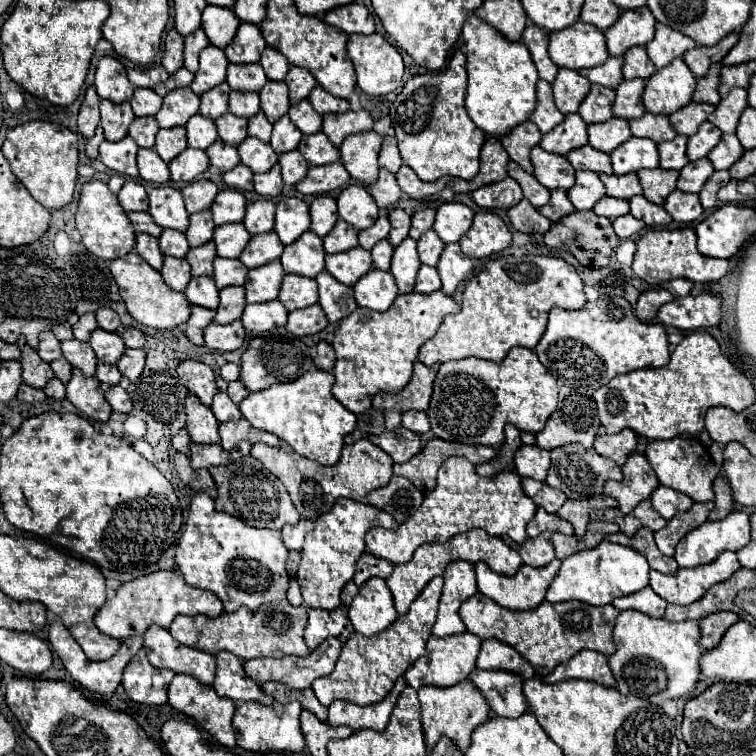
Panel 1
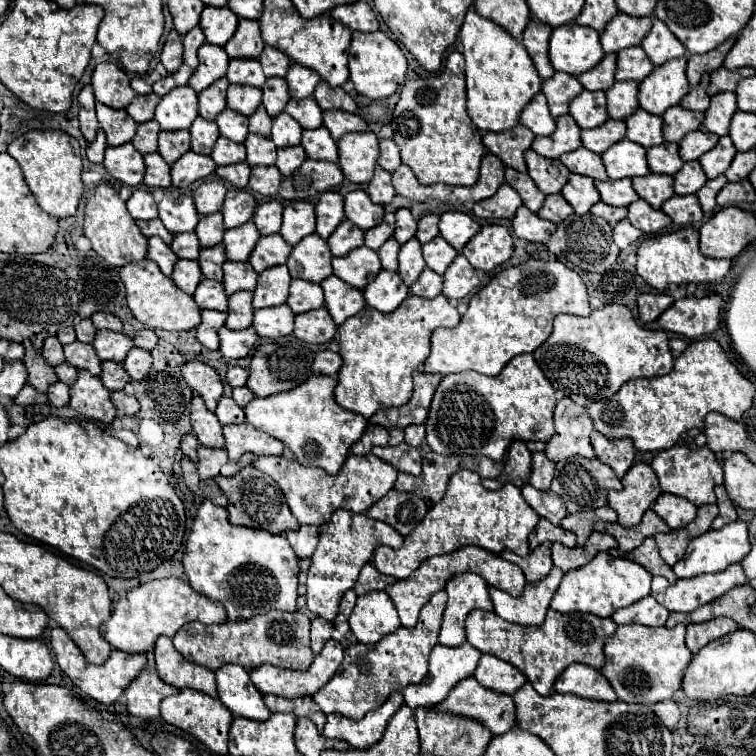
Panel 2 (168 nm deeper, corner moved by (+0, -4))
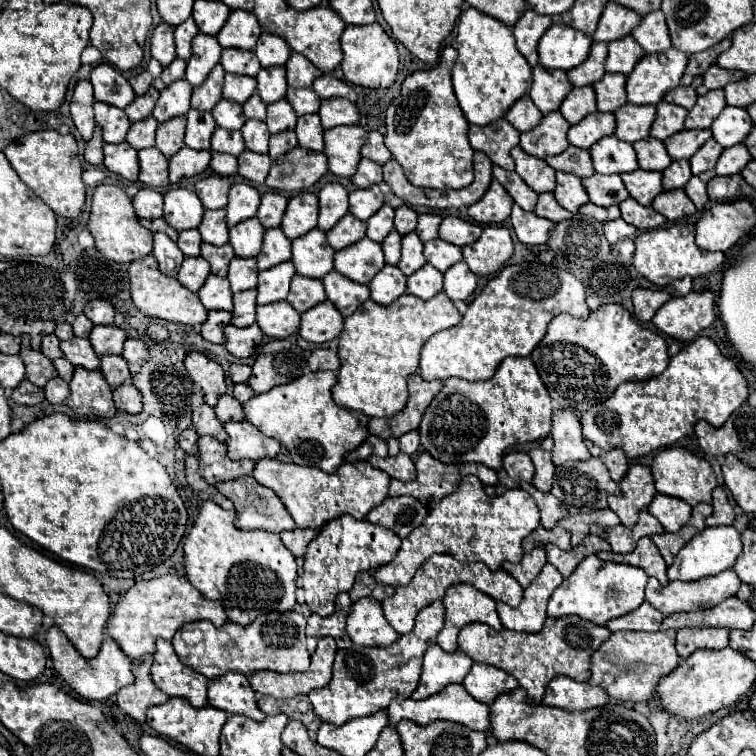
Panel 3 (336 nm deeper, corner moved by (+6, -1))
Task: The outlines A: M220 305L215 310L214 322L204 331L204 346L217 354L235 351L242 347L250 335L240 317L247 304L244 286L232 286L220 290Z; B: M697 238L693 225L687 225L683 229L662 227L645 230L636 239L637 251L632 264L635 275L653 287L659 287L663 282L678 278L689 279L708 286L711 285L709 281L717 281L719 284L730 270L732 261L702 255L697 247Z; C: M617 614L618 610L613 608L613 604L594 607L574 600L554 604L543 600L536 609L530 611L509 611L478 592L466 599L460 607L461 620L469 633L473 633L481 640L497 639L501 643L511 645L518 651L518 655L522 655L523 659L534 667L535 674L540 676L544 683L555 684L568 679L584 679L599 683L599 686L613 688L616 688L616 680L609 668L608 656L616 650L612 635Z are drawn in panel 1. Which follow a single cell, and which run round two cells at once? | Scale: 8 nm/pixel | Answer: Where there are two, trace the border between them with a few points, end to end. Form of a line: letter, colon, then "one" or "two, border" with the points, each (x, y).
A: two, border (239, 319), (237, 318), (228, 324), (214, 322)
B: one
C: two, border (607, 656), (596, 650), (579, 650), (565, 662), (540, 676)

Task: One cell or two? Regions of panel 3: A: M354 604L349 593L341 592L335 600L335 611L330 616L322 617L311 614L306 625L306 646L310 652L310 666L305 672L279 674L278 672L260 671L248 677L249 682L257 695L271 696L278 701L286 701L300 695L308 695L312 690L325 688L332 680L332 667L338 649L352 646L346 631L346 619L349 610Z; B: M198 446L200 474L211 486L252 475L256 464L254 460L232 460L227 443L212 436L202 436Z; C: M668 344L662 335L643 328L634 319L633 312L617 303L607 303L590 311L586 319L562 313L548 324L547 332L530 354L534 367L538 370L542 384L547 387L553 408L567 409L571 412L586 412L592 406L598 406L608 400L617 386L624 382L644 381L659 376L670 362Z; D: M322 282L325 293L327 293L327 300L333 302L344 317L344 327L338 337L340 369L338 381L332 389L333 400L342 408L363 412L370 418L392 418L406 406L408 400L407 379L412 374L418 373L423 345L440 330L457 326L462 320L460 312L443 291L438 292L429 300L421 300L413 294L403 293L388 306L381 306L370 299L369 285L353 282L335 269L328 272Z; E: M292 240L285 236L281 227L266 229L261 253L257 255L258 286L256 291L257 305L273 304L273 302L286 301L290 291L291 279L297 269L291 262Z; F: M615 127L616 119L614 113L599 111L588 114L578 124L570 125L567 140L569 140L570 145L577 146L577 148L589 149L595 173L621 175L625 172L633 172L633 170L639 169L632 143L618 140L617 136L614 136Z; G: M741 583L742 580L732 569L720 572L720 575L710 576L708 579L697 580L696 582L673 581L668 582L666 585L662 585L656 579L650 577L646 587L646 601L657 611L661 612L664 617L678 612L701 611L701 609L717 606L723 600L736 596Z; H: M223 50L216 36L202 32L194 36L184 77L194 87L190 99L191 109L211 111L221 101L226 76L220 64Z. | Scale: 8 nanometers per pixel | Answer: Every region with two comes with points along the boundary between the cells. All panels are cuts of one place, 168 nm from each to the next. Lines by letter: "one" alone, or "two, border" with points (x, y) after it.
A: two, border (338, 648), (330, 636), (325, 636), (317, 643), (311, 655)
B: one
C: one
D: two, border (369, 299), (353, 313), (344, 317)
E: two, border (290, 261), (283, 261), (273, 267), (260, 271)
F: two, border (613, 135), (605, 135), (587, 148)
G: one
H: two, border (219, 63), (208, 72), (205, 79), (199, 85), (194, 87)

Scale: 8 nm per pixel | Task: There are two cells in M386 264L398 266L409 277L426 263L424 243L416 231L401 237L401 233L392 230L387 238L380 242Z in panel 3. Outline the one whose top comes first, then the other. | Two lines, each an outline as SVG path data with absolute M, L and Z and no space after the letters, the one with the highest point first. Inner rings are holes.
M392 230L380 244L384 253L385 263L398 266L402 255L401 233L397 232L397 230Z
M417 232L405 234L402 237L402 255L398 268L405 276L409 277L422 268L425 263L424 243L420 240Z

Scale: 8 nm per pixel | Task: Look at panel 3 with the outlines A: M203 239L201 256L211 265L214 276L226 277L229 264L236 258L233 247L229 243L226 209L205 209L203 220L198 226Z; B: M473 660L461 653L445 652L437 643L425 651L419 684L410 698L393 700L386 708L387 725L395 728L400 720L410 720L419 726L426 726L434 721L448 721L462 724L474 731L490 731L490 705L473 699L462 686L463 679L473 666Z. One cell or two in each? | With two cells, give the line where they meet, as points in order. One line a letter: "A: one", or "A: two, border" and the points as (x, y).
A: two, border (203, 243), (212, 243), (214, 245), (228, 243)
B: two, border (461, 683), (449, 683), (435, 694), (424, 699), (410, 698)

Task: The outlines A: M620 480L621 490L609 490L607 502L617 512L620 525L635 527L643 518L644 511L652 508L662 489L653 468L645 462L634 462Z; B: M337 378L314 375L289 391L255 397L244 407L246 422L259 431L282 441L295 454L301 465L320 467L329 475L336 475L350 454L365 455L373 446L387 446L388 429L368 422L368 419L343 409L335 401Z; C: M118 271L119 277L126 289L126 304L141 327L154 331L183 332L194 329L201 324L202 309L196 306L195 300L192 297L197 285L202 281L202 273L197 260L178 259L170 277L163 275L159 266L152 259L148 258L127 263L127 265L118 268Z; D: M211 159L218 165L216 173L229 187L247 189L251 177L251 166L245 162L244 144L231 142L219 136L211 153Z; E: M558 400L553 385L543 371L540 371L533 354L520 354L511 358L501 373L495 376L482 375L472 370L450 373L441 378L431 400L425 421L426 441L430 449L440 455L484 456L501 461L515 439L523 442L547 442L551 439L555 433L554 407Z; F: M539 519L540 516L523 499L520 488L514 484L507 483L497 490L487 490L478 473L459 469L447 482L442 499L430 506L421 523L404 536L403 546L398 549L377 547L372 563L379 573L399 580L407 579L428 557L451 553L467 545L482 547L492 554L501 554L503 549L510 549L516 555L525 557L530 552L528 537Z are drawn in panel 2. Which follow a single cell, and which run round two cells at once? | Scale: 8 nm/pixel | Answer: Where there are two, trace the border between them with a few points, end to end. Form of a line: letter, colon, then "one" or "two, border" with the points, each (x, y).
A: one
B: two, border (368, 422), (360, 437), (349, 448), (350, 453)
C: two, border (169, 278), (177, 287), (191, 296)
D: two, border (244, 161), (230, 164), (217, 166)
E: one
F: one

